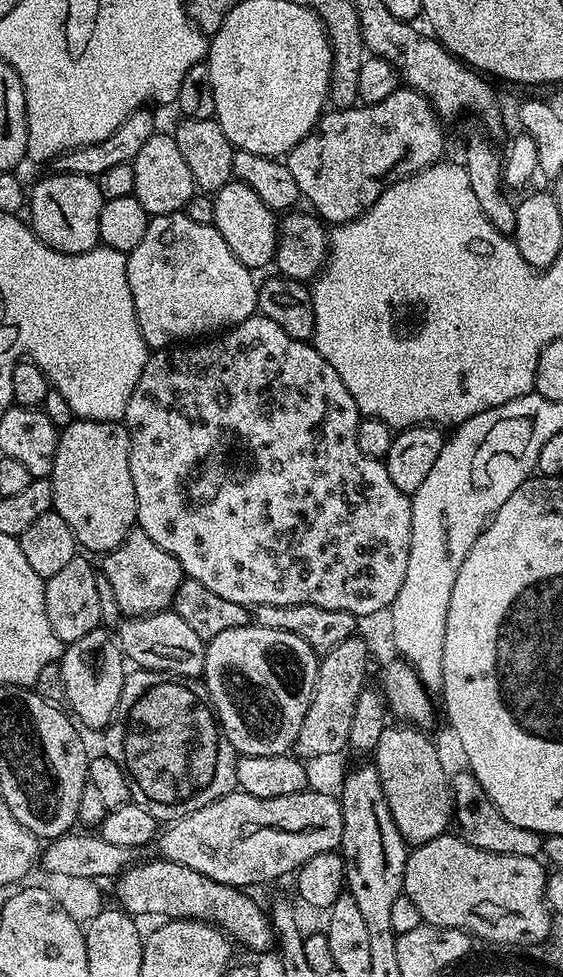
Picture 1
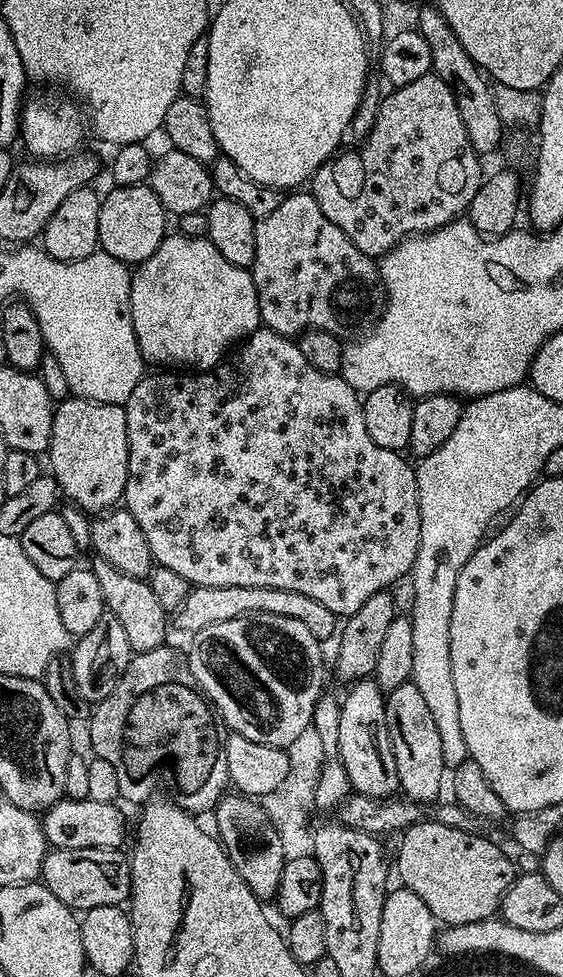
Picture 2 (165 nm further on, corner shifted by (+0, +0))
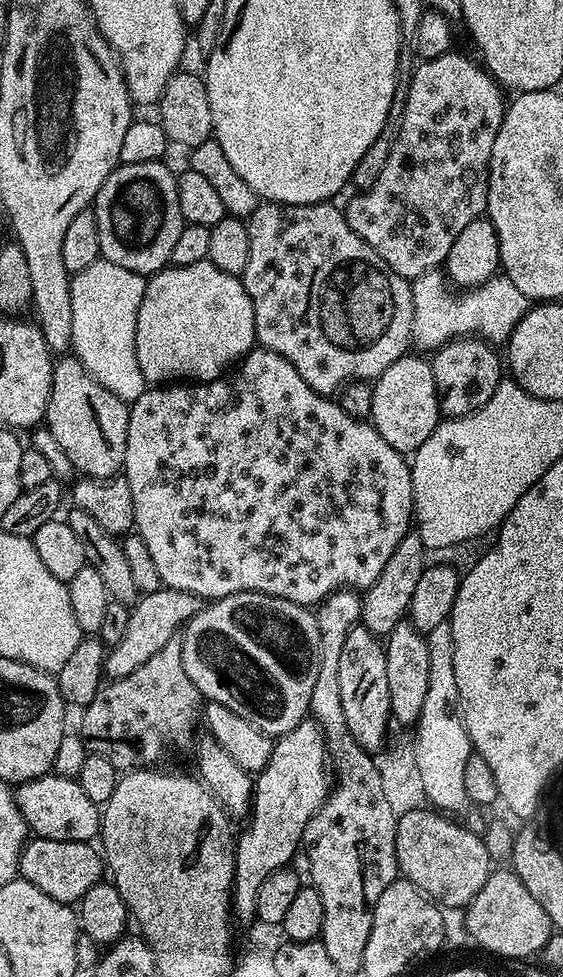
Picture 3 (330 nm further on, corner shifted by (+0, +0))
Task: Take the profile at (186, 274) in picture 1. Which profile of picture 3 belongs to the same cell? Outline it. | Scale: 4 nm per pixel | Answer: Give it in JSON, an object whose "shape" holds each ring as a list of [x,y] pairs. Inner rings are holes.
{"shape":[[[208,259],[202,262],[194,262],[191,268],[186,266],[169,266],[161,272],[153,272],[147,277],[142,294],[142,306],[138,306],[140,326],[136,334],[136,357],[138,358],[138,370],[142,370],[142,378],[152,386],[167,386],[173,382],[207,382],[219,380],[239,361],[248,355],[256,344],[256,331],[254,330],[254,310],[252,300],[244,293],[244,282],[241,277],[228,276],[226,270],[213,268]]]}

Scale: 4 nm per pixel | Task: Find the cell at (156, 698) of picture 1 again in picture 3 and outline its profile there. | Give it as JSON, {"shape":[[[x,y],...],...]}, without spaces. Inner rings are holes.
{"shape":[[[179,635],[170,638],[158,654],[153,654],[134,674],[126,674],[126,678],[118,678],[105,683],[100,692],[88,704],[83,705],[84,717],[80,720],[78,734],[84,739],[89,752],[102,754],[102,758],[110,758],[118,770],[135,770],[141,766],[156,766],[175,748],[191,749],[194,744],[192,731],[201,719],[202,697],[200,691],[190,682],[186,674],[186,666],[182,662],[182,639]]]}

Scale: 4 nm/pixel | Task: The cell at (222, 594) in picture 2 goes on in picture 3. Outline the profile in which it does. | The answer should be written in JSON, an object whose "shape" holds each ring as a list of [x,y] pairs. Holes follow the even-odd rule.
{"shape":[[[161,586],[153,592],[145,592],[131,605],[126,630],[117,644],[107,649],[104,657],[105,677],[117,680],[126,678],[126,674],[134,674],[142,662],[146,662],[170,642],[183,629],[184,625],[197,616],[202,607],[199,596]]]}

